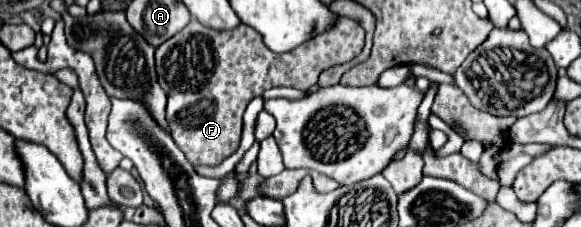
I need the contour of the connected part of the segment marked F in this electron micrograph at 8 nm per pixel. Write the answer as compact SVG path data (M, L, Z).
M340 17L332 27L332 31L318 35L316 39L306 41L302 47L282 55L272 53L262 43L262 37L248 25L240 25L230 31L214 31L200 25L198 19L192 19L186 29L178 31L178 35L170 37L166 43L156 47L156 73L158 73L158 83L164 87L168 95L166 121L174 137L174 143L180 147L186 159L196 167L220 165L226 157L230 157L238 149L240 133L242 133L242 113L254 97L262 95L266 89L272 87L310 89L318 83L318 75L324 69L350 61L362 51L362 47L364 47L364 31L360 23L348 17Z

